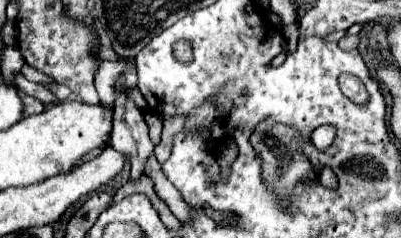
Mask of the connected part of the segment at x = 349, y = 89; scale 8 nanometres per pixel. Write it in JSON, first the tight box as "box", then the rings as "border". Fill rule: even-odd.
{"box":[339,74,369,104],"border":[[[341,74],[339,77],[339,84],[341,84],[341,92],[355,104],[365,104],[369,100],[369,94],[363,86],[363,82],[359,78],[351,74]]]}

